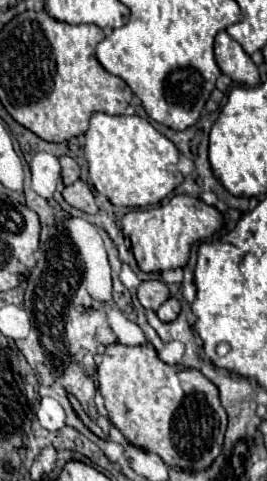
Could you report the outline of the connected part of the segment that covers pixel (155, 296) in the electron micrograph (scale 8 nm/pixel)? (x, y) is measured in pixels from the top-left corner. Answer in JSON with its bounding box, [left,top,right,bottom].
[137,280,169,310]

